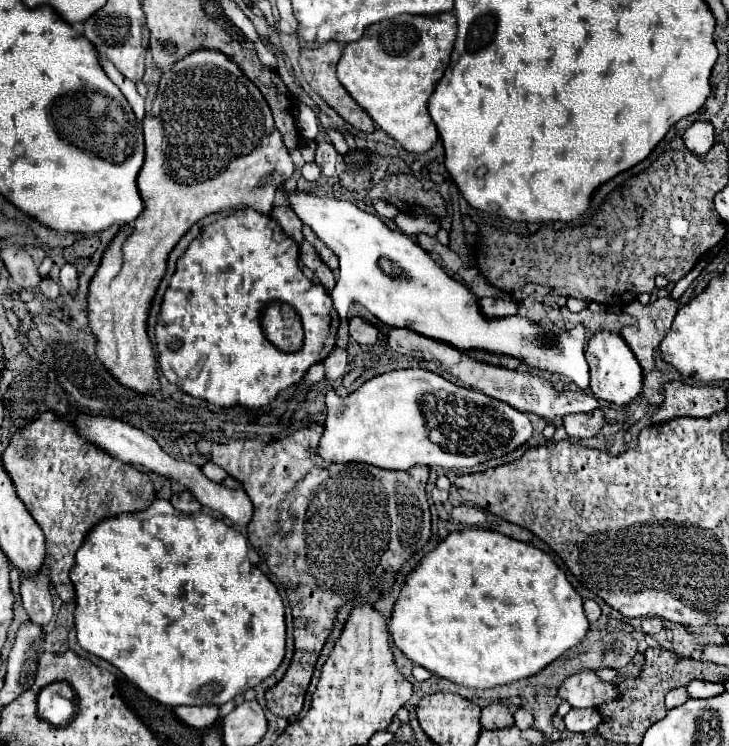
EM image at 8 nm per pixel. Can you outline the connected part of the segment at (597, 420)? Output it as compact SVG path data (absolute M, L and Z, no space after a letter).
M599 409L591 413L575 413L567 415L563 419L563 427L571 439L583 439L583 437L593 437L601 427L603 427L603 413Z

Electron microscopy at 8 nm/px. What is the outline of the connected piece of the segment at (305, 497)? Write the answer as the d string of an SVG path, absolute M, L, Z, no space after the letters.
M313 423L313 427L305 427L273 443L235 439L229 443L211 441L209 447L209 459L243 483L245 493L253 503L253 519L247 525L249 541L265 557L269 571L283 585L291 605L295 653L283 679L265 693L267 709L285 719L303 709L313 667L333 629L335 611L345 601L353 601L373 587L389 591L399 567L431 537L431 515L425 497L427 467L417 465L407 471L385 471L361 463L327 463L321 461L321 455L317 453L321 437L323 423Z

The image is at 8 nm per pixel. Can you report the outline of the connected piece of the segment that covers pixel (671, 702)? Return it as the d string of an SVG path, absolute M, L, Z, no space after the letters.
M677 687L677 689L671 689L671 691L667 693L667 697L665 697L665 705L667 705L667 709L673 709L673 707L683 705L687 699L689 699L687 689L685 689L685 687Z

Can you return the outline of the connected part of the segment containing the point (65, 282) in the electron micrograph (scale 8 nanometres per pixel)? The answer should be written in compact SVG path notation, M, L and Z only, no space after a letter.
M65 263L65 265L61 267L61 273L59 273L59 283L61 283L71 295L75 295L75 291L77 291L77 277L79 277L79 273L77 273L75 265Z

